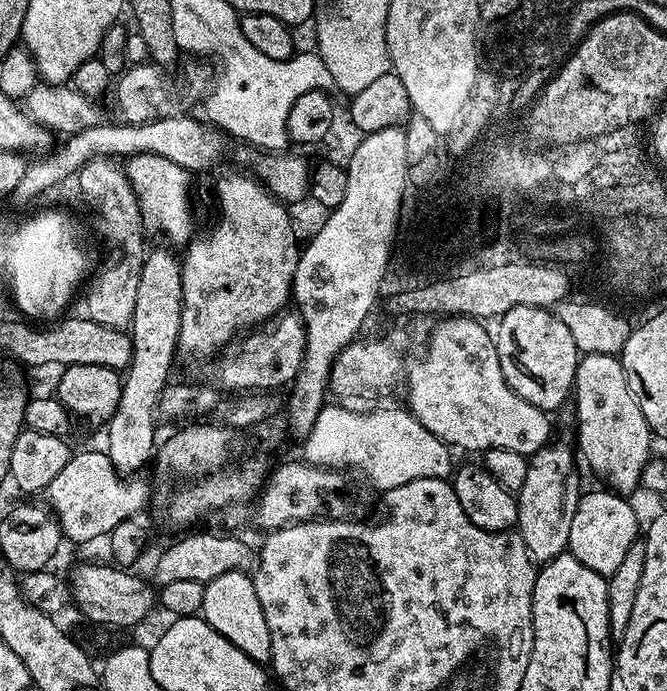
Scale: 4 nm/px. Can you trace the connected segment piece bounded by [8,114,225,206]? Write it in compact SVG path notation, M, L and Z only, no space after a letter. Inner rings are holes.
M181 114L179 116L167 116L161 120L151 120L145 124L125 124L123 122L115 122L116 124L104 124L98 122L93 127L87 127L86 130L71 133L67 140L60 145L55 145L51 153L45 153L41 157L35 157L26 168L22 179L18 186L14 188L9 201L15 202L18 206L24 206L34 201L38 196L54 187L56 184L68 179L71 175L77 175L81 166L88 160L95 157L111 156L113 158L127 158L137 152L150 152L170 158L170 162L178 162L178 166L191 170L193 173L199 174L203 168L212 168L224 156L224 140L225 137L212 124L198 118L195 120L192 114Z

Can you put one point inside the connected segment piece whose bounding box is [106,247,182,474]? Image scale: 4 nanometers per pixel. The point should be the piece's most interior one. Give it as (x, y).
(157, 318)

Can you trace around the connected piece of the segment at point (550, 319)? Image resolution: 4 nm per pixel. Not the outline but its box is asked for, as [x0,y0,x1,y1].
[494,306,582,410]

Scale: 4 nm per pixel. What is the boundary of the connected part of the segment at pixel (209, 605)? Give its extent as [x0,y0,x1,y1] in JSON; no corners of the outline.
[199,571,272,665]

